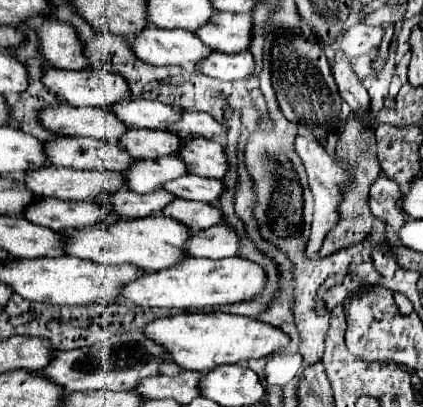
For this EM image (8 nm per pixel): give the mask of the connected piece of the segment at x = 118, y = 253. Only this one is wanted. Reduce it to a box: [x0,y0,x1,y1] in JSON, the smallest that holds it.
[66,216,192,272]

